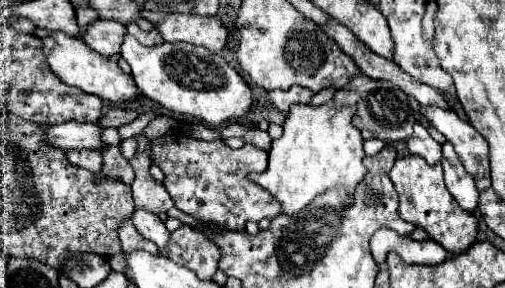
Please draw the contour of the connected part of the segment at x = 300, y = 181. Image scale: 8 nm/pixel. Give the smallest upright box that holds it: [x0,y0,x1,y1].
[248,102,366,214]

